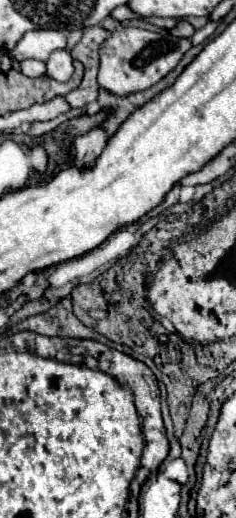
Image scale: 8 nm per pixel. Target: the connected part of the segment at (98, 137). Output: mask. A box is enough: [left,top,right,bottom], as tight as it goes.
[74,127,108,169]

